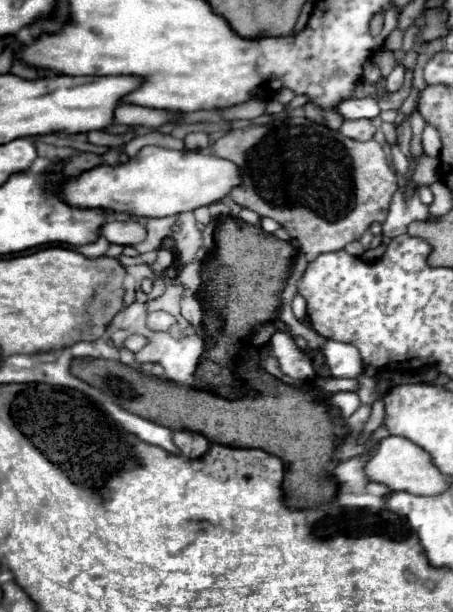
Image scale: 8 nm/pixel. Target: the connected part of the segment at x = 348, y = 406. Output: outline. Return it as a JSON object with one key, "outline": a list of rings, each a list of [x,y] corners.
{"outline":[[[336,393],[336,395],[332,395],[330,403],[340,409],[344,419],[348,419],[360,407],[360,397],[358,397],[358,393]]]}

